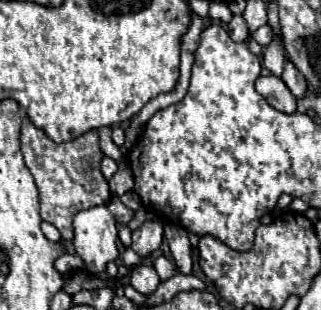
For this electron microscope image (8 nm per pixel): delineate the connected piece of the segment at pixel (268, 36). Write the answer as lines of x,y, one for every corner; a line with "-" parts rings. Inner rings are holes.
265,24
265,26
261,26
259,30
255,30
251,38
253,38
253,40
257,40
261,46
269,46
269,44
271,44
271,40
273,40
273,32
271,32
271,28

